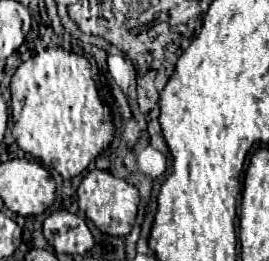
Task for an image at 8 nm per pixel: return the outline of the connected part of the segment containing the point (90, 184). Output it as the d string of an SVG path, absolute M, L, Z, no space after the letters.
M90 170L86 178L78 186L78 206L86 214L88 220L94 222L94 226L110 236L126 236L130 234L134 220L136 220L136 210L138 210L138 188L122 178L114 178L106 170Z

